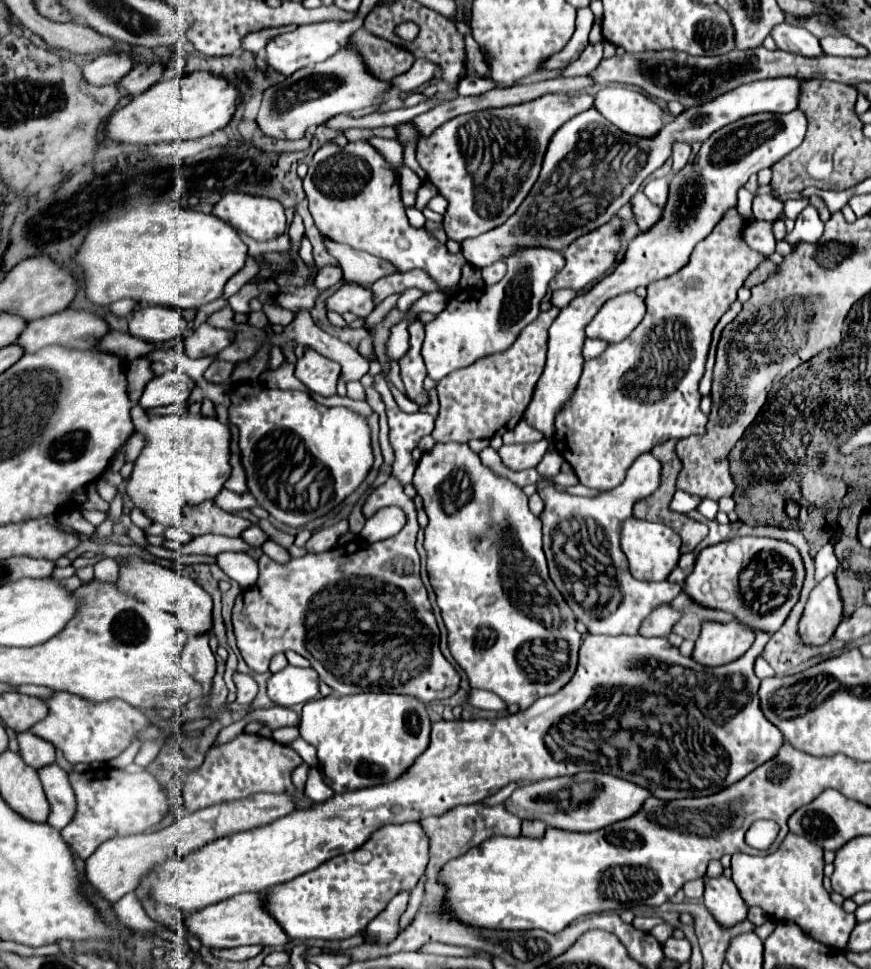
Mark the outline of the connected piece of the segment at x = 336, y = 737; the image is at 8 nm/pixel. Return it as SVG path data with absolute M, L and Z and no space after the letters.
M402 694L326 696L304 704L300 736L316 746L320 772L334 792L396 780L428 748L430 716L424 702Z

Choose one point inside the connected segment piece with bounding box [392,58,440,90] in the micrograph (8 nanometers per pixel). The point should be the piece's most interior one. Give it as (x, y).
(423, 71)

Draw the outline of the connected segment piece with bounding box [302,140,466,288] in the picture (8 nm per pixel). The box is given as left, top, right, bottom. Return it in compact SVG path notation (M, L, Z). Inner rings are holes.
M326 142L316 150L302 186L308 198L308 210L324 238L390 260L400 272L422 268L442 288L458 288L466 258L462 254L450 254L428 230L416 230L408 224L398 174L368 142L348 142L344 148ZM354 180L364 180L364 184L354 184Z

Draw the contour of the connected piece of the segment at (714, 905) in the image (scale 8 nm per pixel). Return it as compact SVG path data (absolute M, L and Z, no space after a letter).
M704 874L704 904L712 912L712 916L726 928L742 922L748 914L748 908L744 906L736 884L726 876L708 878Z

